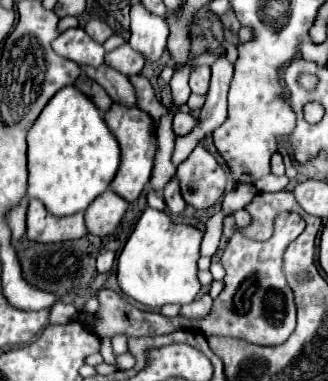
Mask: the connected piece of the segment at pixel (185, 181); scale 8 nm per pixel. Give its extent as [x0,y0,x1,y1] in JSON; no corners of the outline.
[178,145,228,209]

